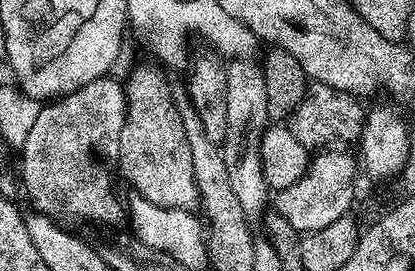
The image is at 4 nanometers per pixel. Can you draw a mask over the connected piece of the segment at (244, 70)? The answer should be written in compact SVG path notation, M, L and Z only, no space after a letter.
M233 58L224 65L227 114L223 125L225 144L223 140L220 145L221 157L227 166L231 191L235 193L239 206L243 206L243 214L247 218L260 217L266 207L264 204L271 200L271 189L261 165L261 135L270 127L271 117L267 110L265 69L255 61L253 58Z

